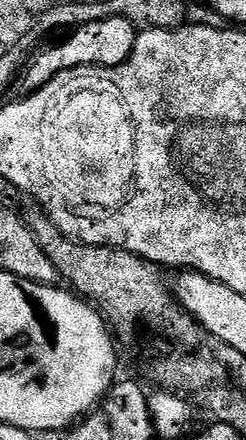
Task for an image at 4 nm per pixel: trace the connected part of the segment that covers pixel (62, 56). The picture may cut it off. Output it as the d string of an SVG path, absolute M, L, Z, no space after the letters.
M103 18L100 22L86 22L74 32L76 34L69 35L64 42L59 42L48 50L40 49L30 59L31 67L29 62L27 75L23 78L24 91L37 91L50 78L56 78L66 70L76 70L79 66L120 66L131 55L137 37L137 27L128 18Z

